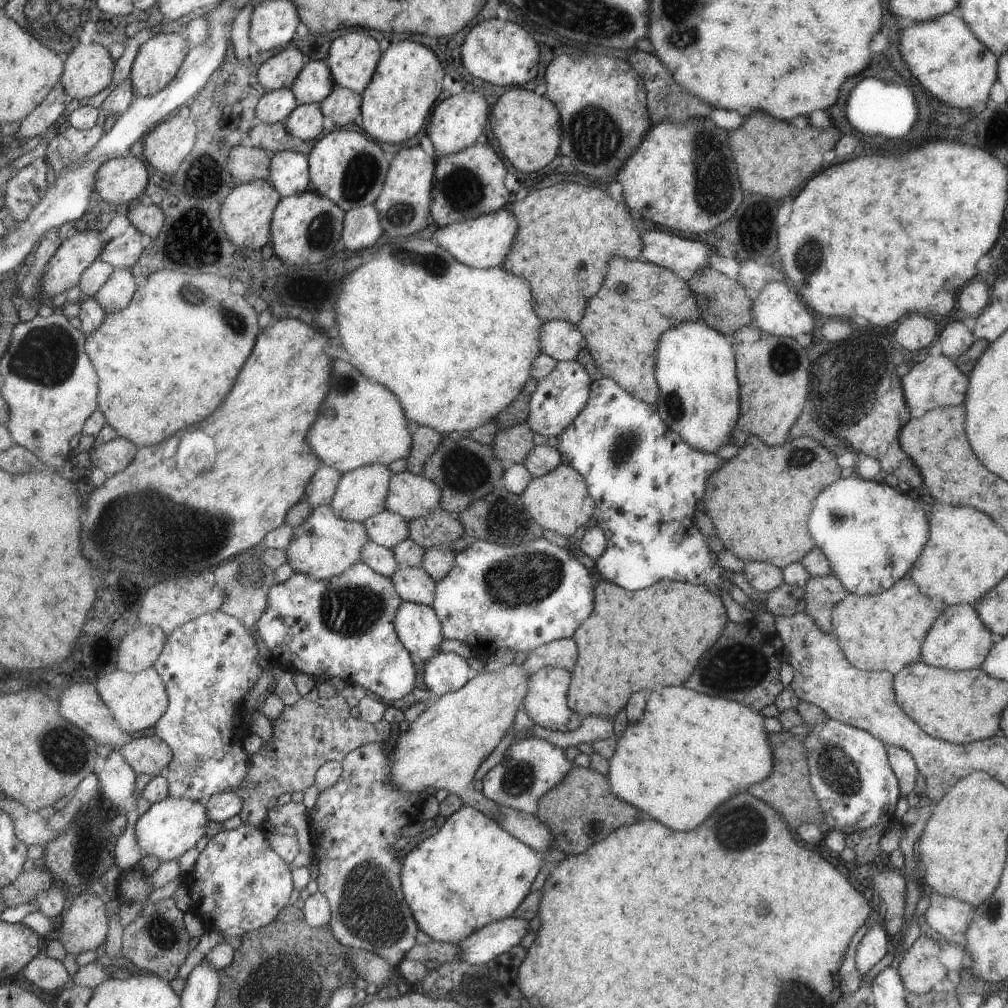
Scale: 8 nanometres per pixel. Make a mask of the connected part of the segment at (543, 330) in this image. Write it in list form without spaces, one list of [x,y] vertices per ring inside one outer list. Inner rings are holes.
[[[554,320],[541,323],[539,334],[541,354],[556,361],[575,360],[575,356],[586,347],[586,340],[572,322]]]

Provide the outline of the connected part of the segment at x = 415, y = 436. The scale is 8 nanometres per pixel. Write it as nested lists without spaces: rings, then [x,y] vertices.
[[[411,420],[408,421],[407,428],[412,441],[409,454],[404,458],[406,470],[410,473],[421,475],[426,460],[433,454],[439,444],[441,434],[431,427],[424,427]]]

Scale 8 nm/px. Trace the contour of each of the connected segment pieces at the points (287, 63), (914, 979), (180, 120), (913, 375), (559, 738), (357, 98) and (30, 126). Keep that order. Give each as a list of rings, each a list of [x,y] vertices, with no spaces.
[[[299,48],[285,49],[261,64],[258,77],[269,91],[292,88],[307,63]]]
[[[920,933],[918,938],[909,946],[908,950],[902,953],[902,960],[898,967],[898,973],[901,977],[903,986],[907,993],[915,992],[915,994],[923,994],[923,992],[931,991],[931,986],[939,980],[945,979],[945,966],[937,960],[941,952],[940,946],[937,946],[935,940],[931,940],[929,936]]]
[[[182,113],[169,116],[159,125],[149,131],[143,138],[143,154],[148,162],[159,172],[175,172],[181,168],[185,158],[189,157],[195,140],[197,140],[197,128],[195,120],[191,117],[185,118]]]
[[[928,355],[921,361],[911,364],[910,369],[901,377],[902,394],[911,417],[920,417],[923,412],[938,407],[957,406],[965,402],[967,392],[967,376],[959,370],[959,366],[947,355]]]
[[[585,715],[582,716],[581,725],[575,730],[569,732],[552,731],[535,725],[532,726],[529,737],[543,739],[565,749],[567,746],[577,746],[577,744],[583,744],[583,742],[591,744],[593,741],[613,736],[611,725],[611,719]]]
[[[336,84],[334,92],[322,100],[322,111],[337,128],[343,128],[345,124],[358,122],[358,116],[362,116],[363,99],[360,92]]]
[[[61,80],[47,95],[46,100],[21,122],[16,134],[20,139],[20,143],[31,140],[38,134],[45,133],[48,130],[47,128],[51,128],[55,124],[55,120],[61,118],[63,112],[65,112],[68,101],[69,96]]]

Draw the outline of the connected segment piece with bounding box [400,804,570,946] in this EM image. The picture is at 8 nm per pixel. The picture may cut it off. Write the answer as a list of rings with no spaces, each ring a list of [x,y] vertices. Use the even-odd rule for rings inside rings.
[[[463,804],[456,812],[445,818],[443,825],[432,836],[422,840],[404,856],[400,878],[402,894],[406,899],[418,930],[431,940],[451,943],[457,946],[461,940],[470,936],[490,922],[511,917],[514,910],[525,900],[527,890],[532,888],[539,867],[546,862],[564,859],[570,854],[551,848],[545,853],[533,850],[526,843],[519,842],[495,820]]]

